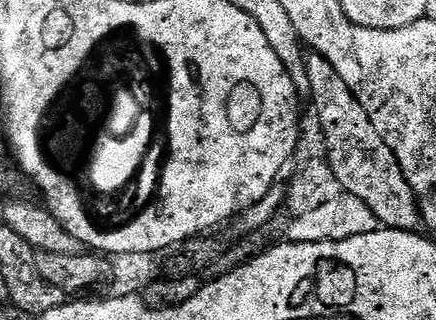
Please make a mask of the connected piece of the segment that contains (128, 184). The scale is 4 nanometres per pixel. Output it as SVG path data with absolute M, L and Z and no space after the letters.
M128 38L124 41L102 41L90 49L85 59L74 68L74 75L69 76L64 85L64 93L53 97L49 106L45 107L40 122L34 134L38 143L38 159L43 166L59 166L65 171L81 170L82 175L76 178L76 187L81 201L81 210L84 210L88 222L100 230L128 230L128 226L136 226L156 202L160 202L160 194L164 191L162 176L166 176L166 163L172 162L172 66L164 62L164 50L160 50L160 58L156 58L156 42L148 42L148 38Z

